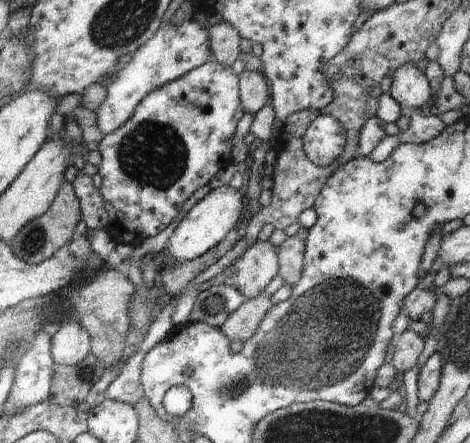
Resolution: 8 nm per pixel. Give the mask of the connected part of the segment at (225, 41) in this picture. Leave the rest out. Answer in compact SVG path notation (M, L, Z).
M223 21L220 24L207 26L206 32L213 59L225 67L232 66L242 53L239 47L241 37L237 30L230 23Z

